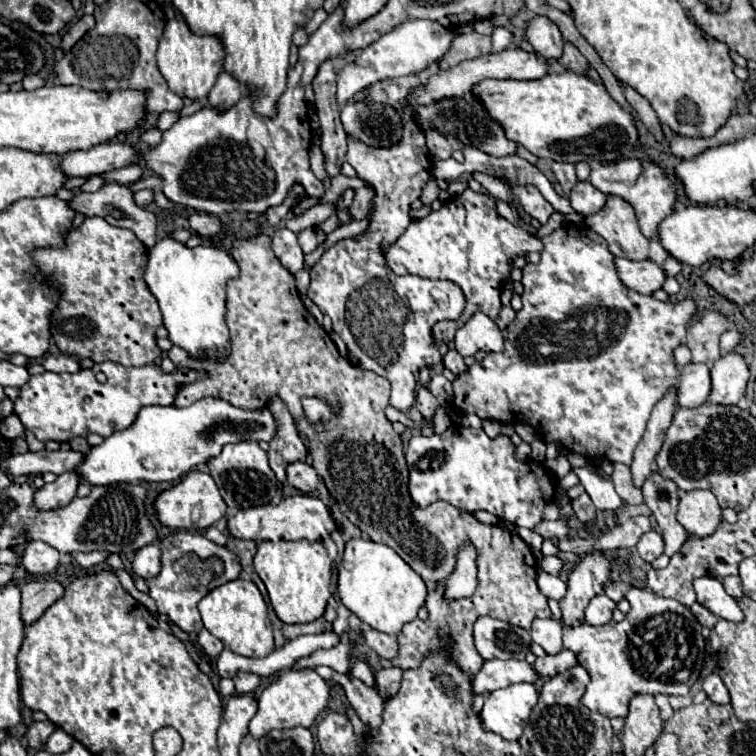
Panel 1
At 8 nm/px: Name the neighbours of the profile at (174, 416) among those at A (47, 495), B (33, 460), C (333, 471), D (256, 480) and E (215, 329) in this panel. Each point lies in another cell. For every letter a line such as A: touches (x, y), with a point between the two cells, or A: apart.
A: touches (79, 474)
B: touches (81, 462)
C: touches (222, 399)
D: touches (231, 442)
E: apart

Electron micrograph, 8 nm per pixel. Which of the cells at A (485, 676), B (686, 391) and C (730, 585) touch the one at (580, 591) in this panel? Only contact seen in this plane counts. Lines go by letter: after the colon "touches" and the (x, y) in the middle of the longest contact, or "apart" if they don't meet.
A: apart
B: apart
C: apart

